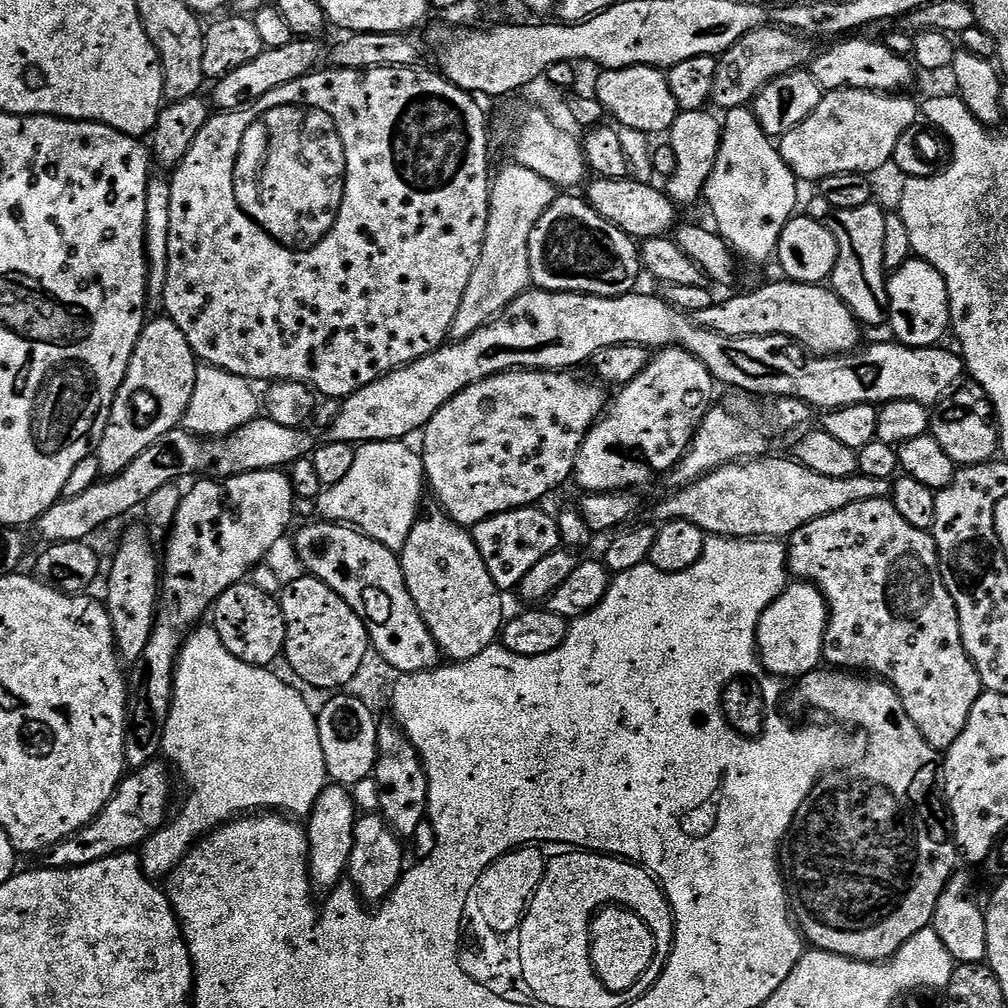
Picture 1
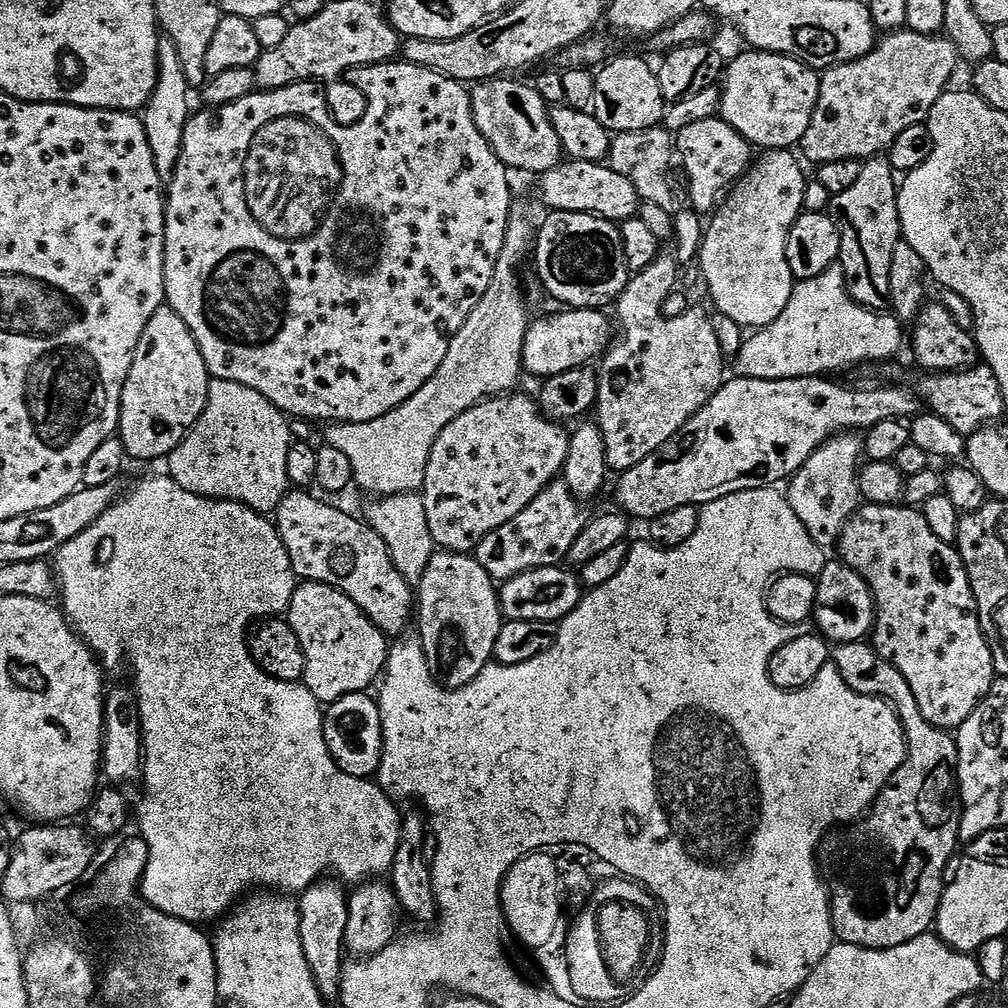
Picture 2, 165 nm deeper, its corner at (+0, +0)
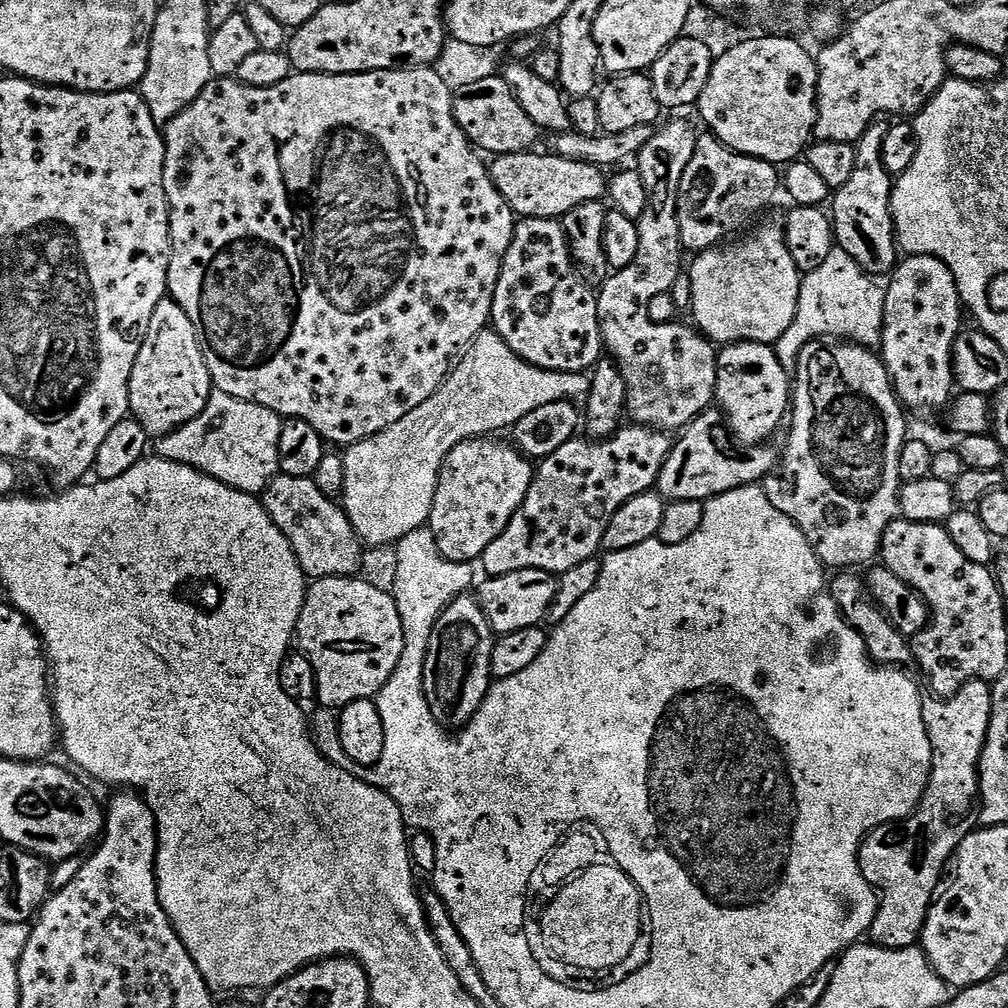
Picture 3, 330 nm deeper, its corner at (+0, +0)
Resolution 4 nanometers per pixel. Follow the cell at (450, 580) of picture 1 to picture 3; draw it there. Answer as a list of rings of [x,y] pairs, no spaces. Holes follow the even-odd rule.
[[[465,594],[443,605],[435,617],[430,646],[426,650],[424,663],[424,693],[430,706],[430,714],[445,730],[459,730],[470,723],[474,714],[482,706],[488,689],[494,683],[492,675],[492,646],[494,633],[488,624],[486,614],[480,608],[480,601],[475,595]]]

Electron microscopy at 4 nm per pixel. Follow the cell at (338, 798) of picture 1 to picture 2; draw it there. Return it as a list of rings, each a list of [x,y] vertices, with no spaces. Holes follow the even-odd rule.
[[[322,878],[301,893],[298,898],[299,937],[302,938],[303,956],[310,966],[311,976],[320,996],[325,1001],[335,1001],[340,994],[340,980],[343,972],[346,923],[349,917],[348,894],[339,881]]]

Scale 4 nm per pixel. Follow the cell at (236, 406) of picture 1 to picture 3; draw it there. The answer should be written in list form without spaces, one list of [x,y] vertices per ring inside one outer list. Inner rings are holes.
[[[221,395],[220,414],[213,418],[212,429],[189,450],[187,463],[210,478],[256,496],[267,493],[268,485],[281,475],[280,439],[285,421],[274,410],[254,402]]]

